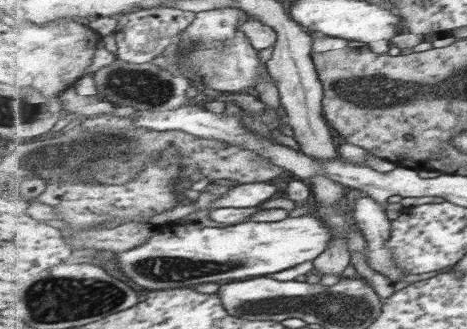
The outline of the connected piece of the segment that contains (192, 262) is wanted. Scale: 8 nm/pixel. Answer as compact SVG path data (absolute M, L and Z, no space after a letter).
M314 213L276 223L247 222L232 227L176 225L160 229L144 245L118 253L117 261L132 281L148 289L196 287L218 281L230 283L286 271L306 261L314 263L332 245L335 231Z

